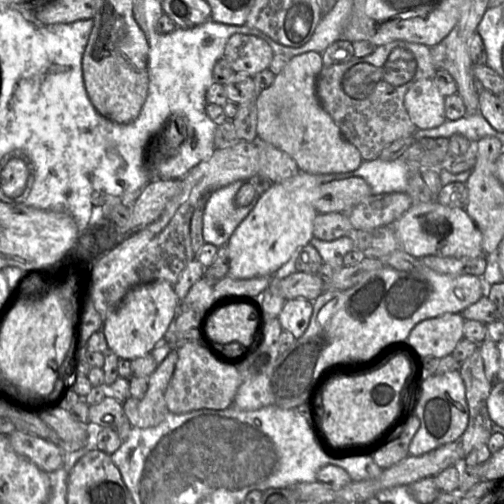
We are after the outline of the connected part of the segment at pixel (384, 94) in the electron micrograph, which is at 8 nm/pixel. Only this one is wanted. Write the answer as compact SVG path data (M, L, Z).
M395 40L375 47L367 56L324 66L316 79L316 94L324 110L339 127L342 136L359 150L363 160L373 160L390 143L416 131L417 127L404 106L404 97L412 84L420 79L432 79L436 71L430 47Z

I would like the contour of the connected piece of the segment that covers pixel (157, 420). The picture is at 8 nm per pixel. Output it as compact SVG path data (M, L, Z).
M172 349L149 376L149 385L141 399L129 397L123 402L125 415L133 427L150 428L159 425L168 412L165 392L178 361L177 349Z

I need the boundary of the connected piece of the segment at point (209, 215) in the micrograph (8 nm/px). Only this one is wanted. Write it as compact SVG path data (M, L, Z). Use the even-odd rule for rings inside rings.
M241 180L235 181L210 194L203 216L203 238L206 243L212 244L218 248L227 244L240 223L255 208L261 195L256 194L254 199L247 206L237 207L235 205L235 196L239 189L243 186L244 182L245 181Z

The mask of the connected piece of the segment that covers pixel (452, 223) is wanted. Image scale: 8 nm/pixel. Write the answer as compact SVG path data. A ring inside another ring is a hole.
M436 199L414 203L391 224L400 247L408 254L422 258L427 255L442 257L483 256L483 235L465 209L448 207Z

